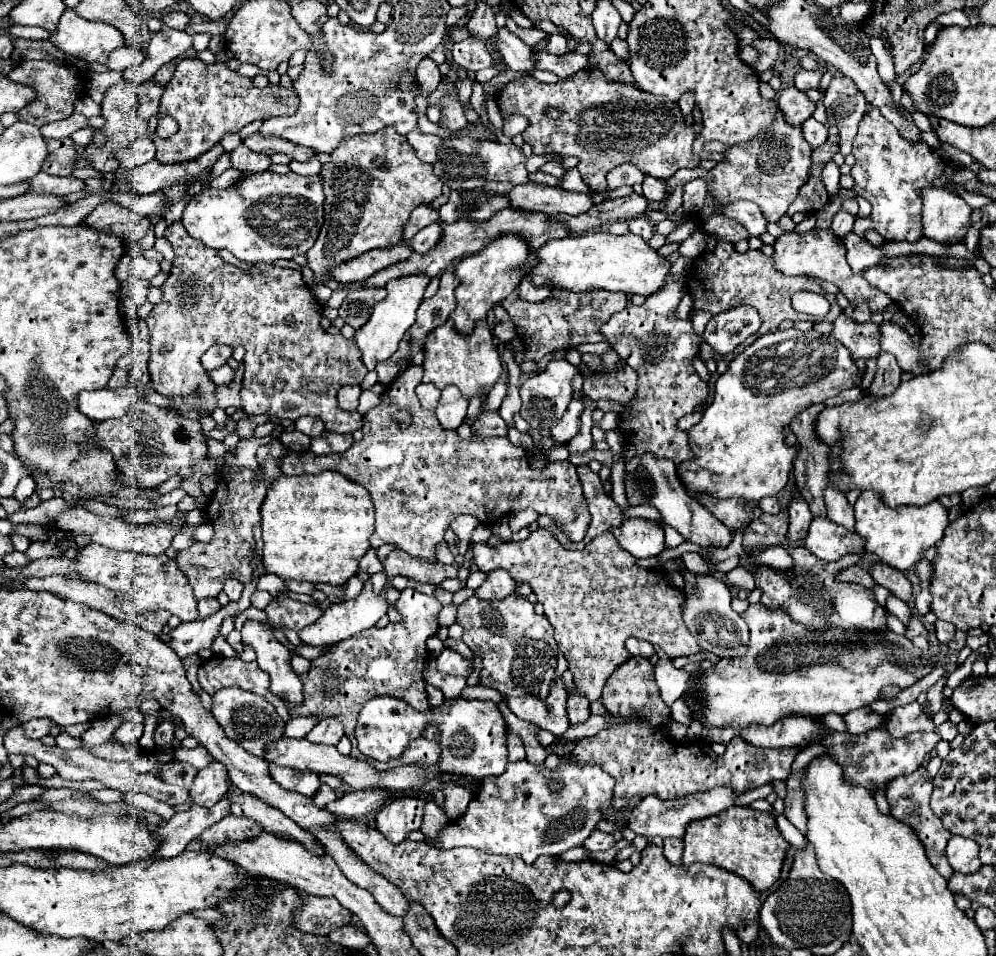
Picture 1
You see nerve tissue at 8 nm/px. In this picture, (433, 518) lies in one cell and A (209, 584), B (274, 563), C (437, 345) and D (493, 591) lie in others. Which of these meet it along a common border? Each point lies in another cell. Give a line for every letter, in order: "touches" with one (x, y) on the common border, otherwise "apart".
A: touches (280, 459)
B: touches (349, 481)
C: touches (422, 373)
D: apart

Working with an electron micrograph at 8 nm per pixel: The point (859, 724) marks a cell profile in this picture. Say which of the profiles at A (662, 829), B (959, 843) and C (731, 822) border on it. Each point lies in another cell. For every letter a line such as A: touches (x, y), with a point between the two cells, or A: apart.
A: apart
B: apart
C: apart

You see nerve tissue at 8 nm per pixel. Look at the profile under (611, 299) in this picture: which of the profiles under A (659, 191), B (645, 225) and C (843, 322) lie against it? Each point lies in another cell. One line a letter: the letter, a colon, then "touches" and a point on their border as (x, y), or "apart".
A: apart
B: apart
C: apart

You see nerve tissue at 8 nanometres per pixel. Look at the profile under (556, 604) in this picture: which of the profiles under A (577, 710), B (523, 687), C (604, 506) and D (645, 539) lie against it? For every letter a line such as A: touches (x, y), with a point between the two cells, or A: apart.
A: touches (582, 692)
B: touches (555, 640)
C: touches (600, 533)
D: touches (622, 546)

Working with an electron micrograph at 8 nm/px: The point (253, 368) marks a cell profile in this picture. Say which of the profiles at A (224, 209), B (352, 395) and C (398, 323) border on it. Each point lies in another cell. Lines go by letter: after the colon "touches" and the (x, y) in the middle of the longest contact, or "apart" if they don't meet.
A: touches (196, 238)
B: touches (337, 400)
C: touches (361, 354)

